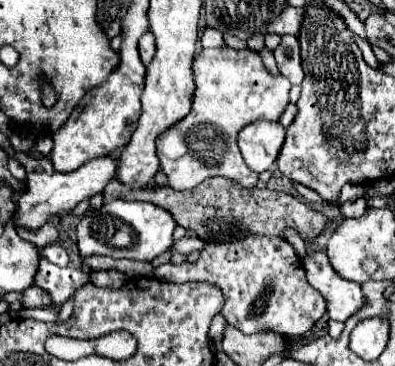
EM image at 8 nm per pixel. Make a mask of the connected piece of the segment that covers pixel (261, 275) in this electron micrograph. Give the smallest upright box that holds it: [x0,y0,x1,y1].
[154,236,326,336]

